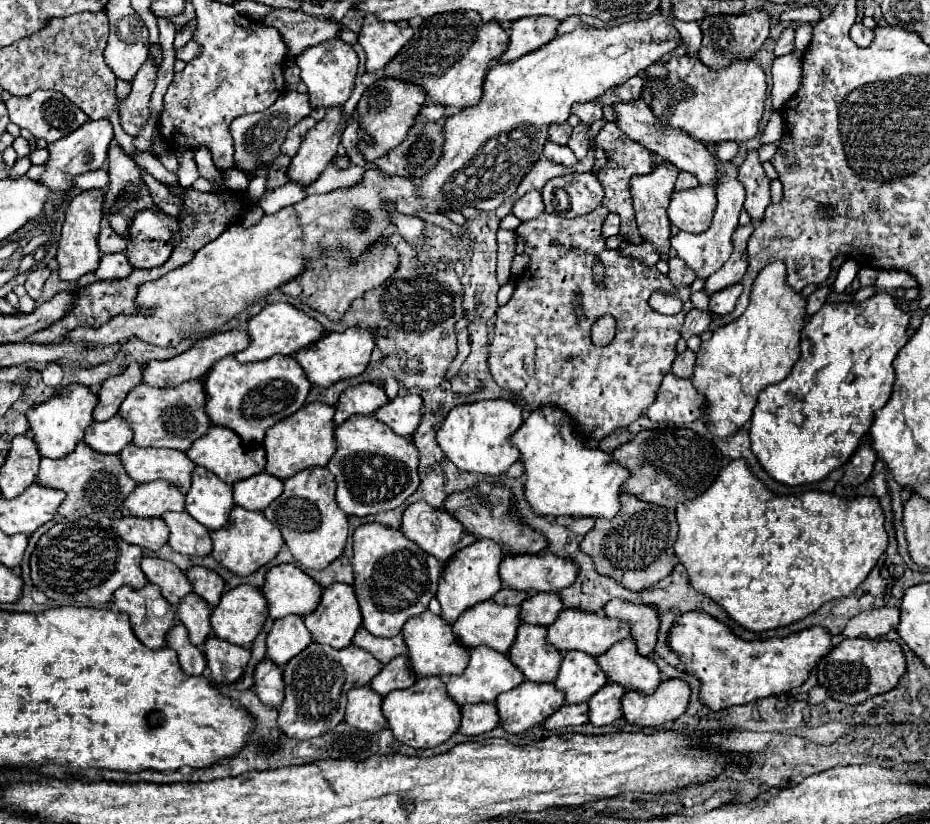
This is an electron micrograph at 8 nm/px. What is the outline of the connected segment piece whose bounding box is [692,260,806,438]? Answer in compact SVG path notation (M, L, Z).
M780 260L766 264L754 280L750 292L750 304L746 312L736 322L714 330L712 338L702 342L700 350L696 352L698 358L696 358L692 382L706 396L708 428L714 436L728 438L734 432L738 432L752 418L752 410L756 406L758 394L766 386L776 384L790 374L790 368L800 358L800 332L804 328L804 322L806 322L806 298L788 286L786 266Z

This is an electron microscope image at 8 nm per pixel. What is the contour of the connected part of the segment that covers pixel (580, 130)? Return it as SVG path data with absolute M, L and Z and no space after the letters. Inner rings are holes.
M580 122L580 124L574 128L574 132L572 132L570 140L568 140L568 146L570 146L570 150L576 154L578 160L582 160L582 158L586 156L586 152L592 148L592 138L588 136L588 130L590 130L590 124Z

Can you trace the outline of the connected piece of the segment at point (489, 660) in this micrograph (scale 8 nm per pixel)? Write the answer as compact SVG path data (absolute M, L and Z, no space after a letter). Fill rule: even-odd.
M478 646L478 648L472 648L468 668L460 676L450 676L446 682L446 688L452 700L464 706L464 704L476 704L476 702L494 702L498 694L508 692L522 682L524 682L524 674L510 662L506 654L496 652L488 646Z

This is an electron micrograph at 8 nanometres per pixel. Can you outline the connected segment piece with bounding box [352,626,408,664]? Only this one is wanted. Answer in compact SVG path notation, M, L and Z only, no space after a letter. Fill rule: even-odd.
M358 628L352 644L368 650L376 660L380 660L382 664L388 664L392 658L400 656L400 654L408 654L406 650L406 644L404 644L404 638L402 634L394 636L394 638L378 638L378 636L372 636L366 628Z

